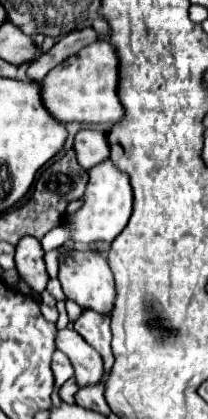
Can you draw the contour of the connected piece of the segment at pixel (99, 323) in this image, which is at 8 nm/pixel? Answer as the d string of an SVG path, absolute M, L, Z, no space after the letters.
M83 311L83 315L75 321L75 331L101 353L105 361L105 373L113 365L111 353L111 329L109 329L109 315L99 315L95 311Z

